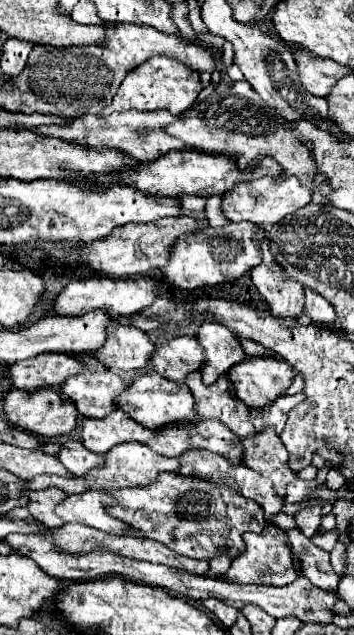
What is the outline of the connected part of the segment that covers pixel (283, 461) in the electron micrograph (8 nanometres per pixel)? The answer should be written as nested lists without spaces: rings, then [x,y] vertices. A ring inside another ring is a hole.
[[[264,428],[252,438],[242,438],[242,464],[270,478],[274,490],[286,496],[286,486],[296,478],[288,466],[288,450],[276,436],[274,428]]]

